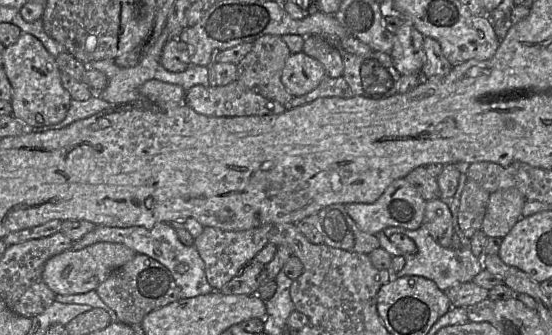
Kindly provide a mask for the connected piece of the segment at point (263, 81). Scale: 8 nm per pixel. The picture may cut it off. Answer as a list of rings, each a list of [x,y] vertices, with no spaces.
[[[263,35],[236,64],[237,80],[254,93],[288,107],[293,96],[281,82],[281,74],[290,54],[281,36]]]

